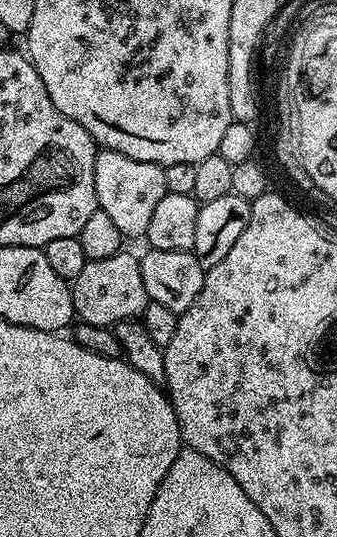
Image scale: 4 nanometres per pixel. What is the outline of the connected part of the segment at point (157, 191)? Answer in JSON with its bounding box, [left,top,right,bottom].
[94,149,167,240]

